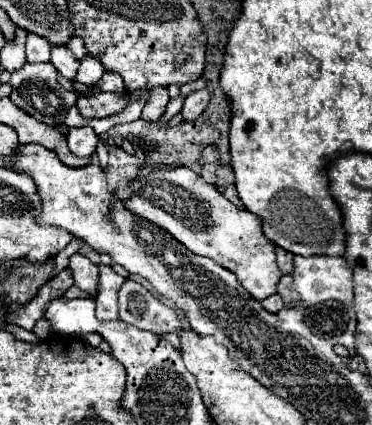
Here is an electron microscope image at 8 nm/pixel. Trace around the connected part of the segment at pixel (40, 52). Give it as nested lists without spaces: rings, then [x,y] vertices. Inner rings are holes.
[[[28,34],[26,56],[28,62],[50,62],[50,44],[46,44],[46,40],[36,34]]]

